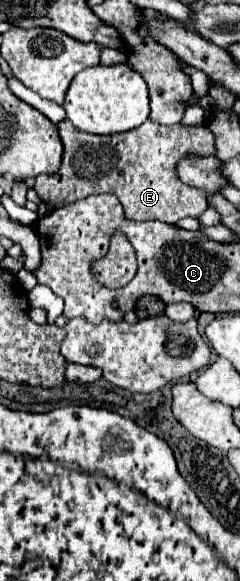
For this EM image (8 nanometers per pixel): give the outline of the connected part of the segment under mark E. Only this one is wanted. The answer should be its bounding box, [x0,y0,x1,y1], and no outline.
[34,120,214,224]

